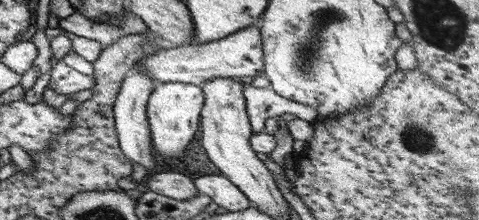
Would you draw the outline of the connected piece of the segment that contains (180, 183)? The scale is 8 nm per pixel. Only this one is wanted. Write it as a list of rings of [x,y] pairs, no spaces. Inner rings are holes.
[[[165,171],[151,174],[149,178],[144,179],[149,191],[155,194],[168,196],[175,200],[191,200],[199,192],[193,186],[192,180],[177,172]]]

